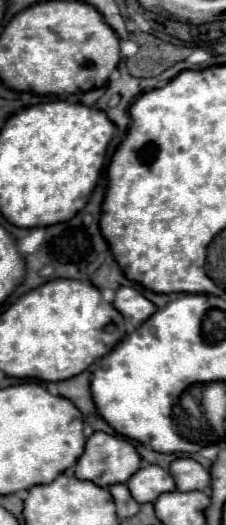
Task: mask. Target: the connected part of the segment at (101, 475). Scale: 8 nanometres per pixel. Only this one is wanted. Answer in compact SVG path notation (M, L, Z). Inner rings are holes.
M94 432L86 442L84 454L76 462L76 478L106 488L126 482L138 472L140 464L142 458L130 442L106 432Z

